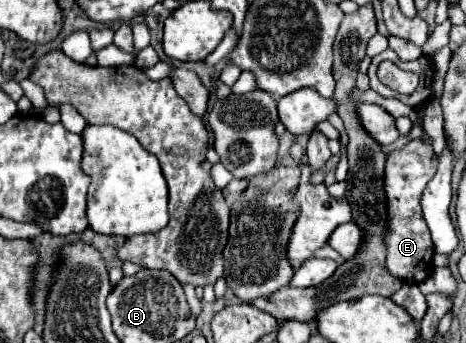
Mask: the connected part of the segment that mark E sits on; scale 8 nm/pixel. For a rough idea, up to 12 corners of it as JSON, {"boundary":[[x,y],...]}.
{"boundary":[[429,143],[387,157],[389,273],[421,283],[433,243],[421,195],[435,175]]}

